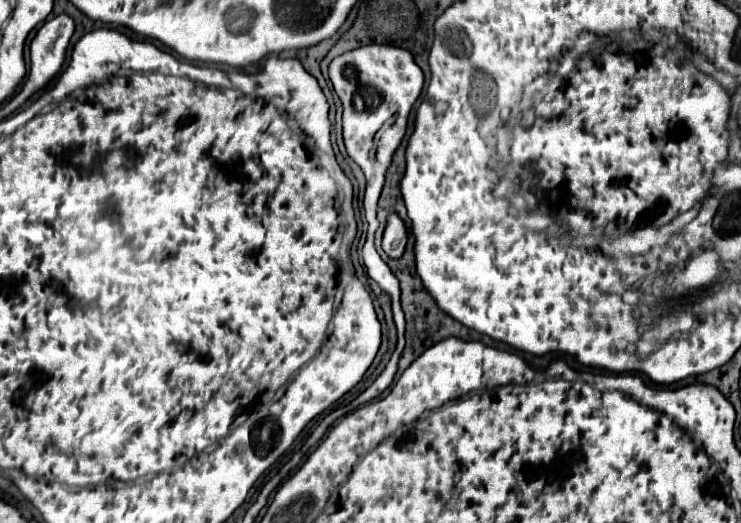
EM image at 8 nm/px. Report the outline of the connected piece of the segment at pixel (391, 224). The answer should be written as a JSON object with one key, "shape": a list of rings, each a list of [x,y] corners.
{"shape":[[[391,212],[389,220],[387,220],[385,234],[383,234],[383,250],[385,250],[385,254],[389,258],[397,260],[397,258],[403,256],[405,246],[407,246],[407,228],[405,228],[405,222],[395,212]]]}

